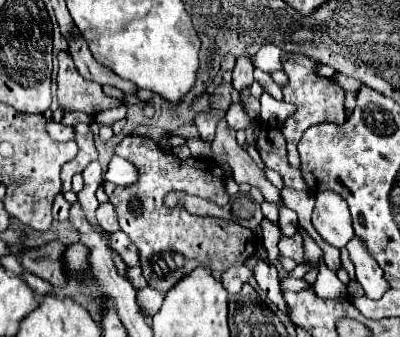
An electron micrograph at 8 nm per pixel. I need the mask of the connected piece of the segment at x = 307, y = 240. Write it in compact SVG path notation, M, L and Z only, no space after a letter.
M300 228L300 234L304 236L304 248L306 248L306 258L308 260L314 260L314 262L320 262L322 260L322 250L316 246L316 242Z

